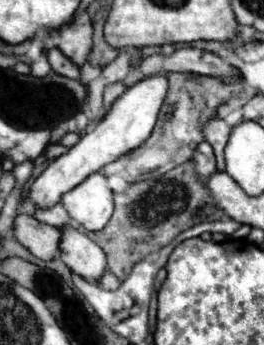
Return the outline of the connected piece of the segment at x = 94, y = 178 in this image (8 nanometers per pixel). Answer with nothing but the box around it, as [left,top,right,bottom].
[61,173,113,231]

